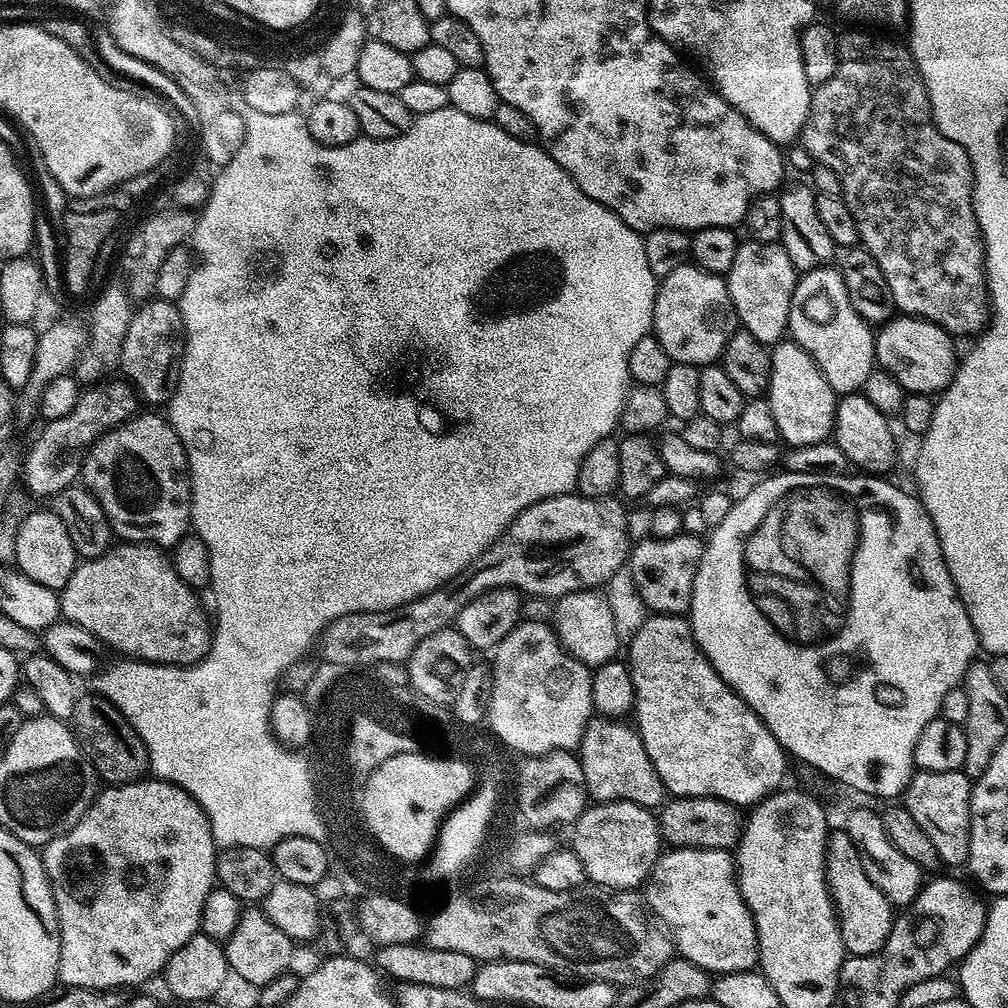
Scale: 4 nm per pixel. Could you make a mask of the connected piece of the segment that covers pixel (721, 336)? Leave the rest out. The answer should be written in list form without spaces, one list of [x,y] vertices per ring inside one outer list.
[[[685,262],[659,281],[652,315],[652,332],[658,338],[658,342],[662,342],[662,350],[666,350],[673,362],[697,366],[715,365],[724,355],[726,342],[737,330],[736,311],[728,293],[728,282],[725,277],[716,276],[695,263]]]

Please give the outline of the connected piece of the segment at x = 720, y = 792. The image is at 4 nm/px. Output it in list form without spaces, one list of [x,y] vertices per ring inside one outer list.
[[[652,614],[641,623],[639,628],[631,633],[631,636],[632,641],[628,644],[626,663],[632,675],[634,694],[636,695],[634,705],[634,717],[636,716],[636,720],[634,719],[634,724],[639,731],[642,742],[646,746],[646,754],[650,754],[650,762],[654,762],[654,770],[658,770],[665,789],[673,797],[713,796],[715,799],[722,799],[726,803],[735,806],[743,806],[742,804],[755,806],[765,797],[777,791],[785,783],[783,780],[786,753],[783,746],[776,741],[774,734],[770,734],[770,730],[764,725],[764,721],[761,720],[760,715],[716,673],[714,666],[705,658],[704,651],[700,649],[695,636],[693,636],[691,623],[684,616],[661,616],[659,614]]]

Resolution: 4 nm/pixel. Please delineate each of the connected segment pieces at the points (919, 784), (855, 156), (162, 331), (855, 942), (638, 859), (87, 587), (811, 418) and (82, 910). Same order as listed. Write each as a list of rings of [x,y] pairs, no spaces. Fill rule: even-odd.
[[[917,771],[902,793],[902,803],[910,810],[914,822],[926,830],[926,838],[934,845],[941,865],[961,864],[970,850],[970,802],[973,781],[959,772]]]
[[[852,30],[856,32],[848,32],[839,37],[836,49],[838,50],[838,54],[840,55],[840,64],[836,67],[836,73],[829,78],[826,82],[822,82],[821,84],[815,85],[812,88],[812,105],[810,106],[810,110],[808,111],[808,117],[806,118],[806,122],[804,123],[804,131],[800,133],[798,140],[799,143],[804,143],[804,148],[809,152],[810,155],[813,156],[813,161],[816,164],[821,164],[822,166],[826,166],[830,170],[834,170],[834,174],[838,178],[838,182],[840,183],[840,196],[846,202],[846,206],[850,210],[850,214],[854,214],[854,222],[858,226],[858,234],[860,235],[859,243],[865,248],[867,252],[874,258],[874,262],[878,262],[878,270],[882,270],[882,278],[886,278],[886,286],[890,286],[890,294],[894,298],[894,302],[896,303],[897,309],[903,315],[906,316],[919,316],[922,320],[929,320],[930,322],[934,322],[938,327],[944,328],[947,330],[953,337],[959,338],[959,336],[968,336],[971,337],[973,334],[979,333],[981,329],[985,327],[986,321],[990,316],[990,308],[986,303],[986,281],[984,278],[984,241],[980,234],[980,227],[976,224],[976,212],[972,209],[972,163],[970,162],[970,158],[966,154],[966,150],[962,150],[962,146],[958,146],[958,142],[950,142],[950,138],[946,138],[943,134],[938,130],[938,126],[936,125],[936,121],[932,119],[932,107],[930,106],[930,98],[928,97],[928,91],[926,90],[926,86],[924,85],[924,79],[922,78],[922,74],[918,70],[918,66],[914,62],[914,58],[912,57],[911,51],[907,47],[904,48],[900,44],[891,44],[888,40],[871,40],[868,35],[860,30]]]
[[[149,298],[133,311],[130,330],[120,351],[119,371],[123,379],[131,384],[137,397],[148,404],[167,405],[174,390],[174,377],[180,371],[180,361],[184,358],[184,323],[179,303]]]
[[[829,831],[824,869],[828,892],[832,895],[832,903],[836,905],[836,918],[840,922],[845,953],[848,956],[872,956],[881,952],[886,946],[886,938],[890,938],[894,905],[886,898],[886,894],[882,894],[882,890],[878,890],[878,886],[874,886],[874,882],[870,882],[866,869],[862,867],[858,846],[848,832]]]
[[[610,800],[593,803],[584,809],[571,825],[570,831],[570,847],[578,854],[585,877],[602,888],[639,889],[652,875],[652,867],[662,855],[662,837],[657,817],[634,802]]]
[[[120,542],[101,556],[77,563],[70,582],[58,595],[65,621],[77,624],[111,651],[124,652],[120,654],[133,660],[196,664],[212,647],[210,616],[204,613],[196,597],[199,595],[178,578],[171,559],[151,544]]]
[[[785,338],[778,344],[771,345],[772,373],[766,399],[770,410],[774,410],[774,422],[778,422],[780,440],[788,446],[798,444],[817,444],[828,440],[836,426],[836,406],[838,393],[826,382],[822,370],[798,346],[796,341]]]
[[[141,778],[133,784],[105,787],[93,799],[92,805],[84,811],[82,818],[74,827],[56,836],[42,848],[44,872],[48,876],[48,885],[52,888],[52,897],[56,903],[56,917],[60,923],[59,983],[69,988],[121,990],[120,988],[132,988],[135,984],[144,984],[151,976],[159,977],[163,973],[170,954],[174,954],[178,946],[186,946],[189,938],[200,931],[202,906],[217,883],[217,855],[218,846],[212,838],[212,829],[208,827],[207,816],[201,811],[199,804],[175,784],[168,784],[165,780],[155,778]]]

